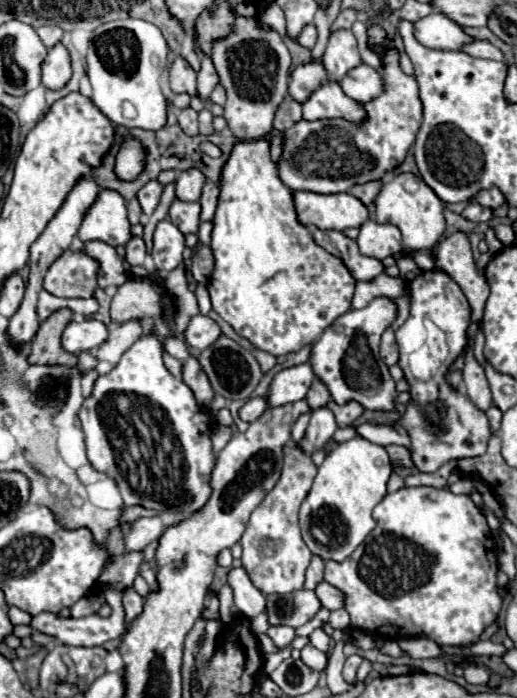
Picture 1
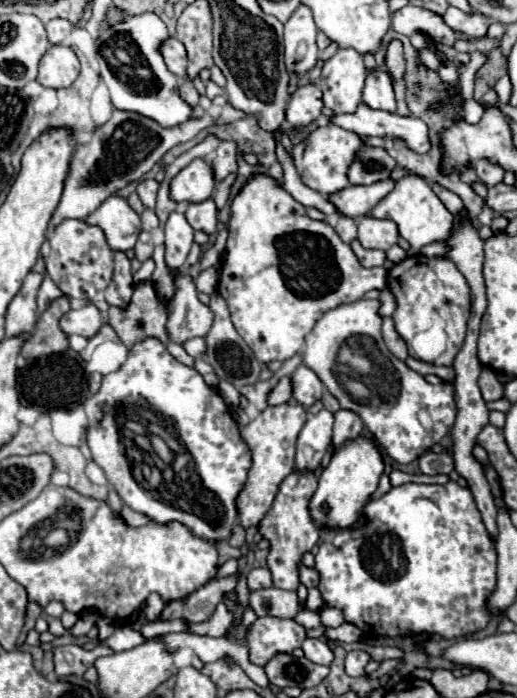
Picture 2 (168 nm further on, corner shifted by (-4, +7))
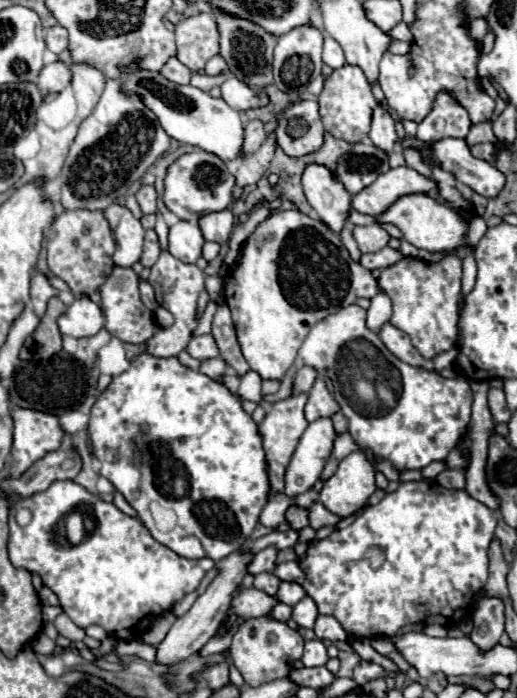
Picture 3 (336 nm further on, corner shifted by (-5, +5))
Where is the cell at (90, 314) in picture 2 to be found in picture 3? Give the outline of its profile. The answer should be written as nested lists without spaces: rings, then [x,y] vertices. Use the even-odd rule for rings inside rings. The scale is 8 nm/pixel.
[[[88,296],[76,298],[74,304],[58,318],[58,328],[66,336],[94,336],[104,326],[104,314]]]

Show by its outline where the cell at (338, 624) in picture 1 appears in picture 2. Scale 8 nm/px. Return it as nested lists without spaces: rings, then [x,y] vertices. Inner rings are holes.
[[[325,606],[325,608],[321,608],[319,616],[321,616],[323,626],[327,626],[327,628],[335,628],[335,626],[343,624],[343,612],[339,612],[339,608],[327,608]]]

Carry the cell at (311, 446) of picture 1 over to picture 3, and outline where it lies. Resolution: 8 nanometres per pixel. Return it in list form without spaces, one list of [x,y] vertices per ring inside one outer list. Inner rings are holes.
[[[330,418],[310,422],[284,474],[284,494],[296,496],[310,490],[330,458],[334,446],[334,426]]]

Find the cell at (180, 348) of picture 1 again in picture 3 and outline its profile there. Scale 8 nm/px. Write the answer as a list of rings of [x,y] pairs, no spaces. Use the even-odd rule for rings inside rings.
[[[204,334],[204,336],[196,336],[190,340],[188,344],[188,354],[198,358],[198,360],[208,360],[208,358],[216,358],[220,354],[218,346],[216,346],[216,340],[210,336],[210,334]]]

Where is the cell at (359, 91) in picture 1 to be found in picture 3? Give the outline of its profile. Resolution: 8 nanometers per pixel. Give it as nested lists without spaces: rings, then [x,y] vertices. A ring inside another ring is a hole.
[[[378,106],[374,110],[372,128],[370,128],[370,140],[372,140],[372,144],[376,148],[384,150],[386,154],[390,154],[392,148],[394,148],[394,144],[398,142],[396,128],[394,128],[394,118],[382,106]]]

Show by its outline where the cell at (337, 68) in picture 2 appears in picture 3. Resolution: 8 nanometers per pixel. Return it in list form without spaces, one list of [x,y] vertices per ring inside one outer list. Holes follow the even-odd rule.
[[[342,66],[330,74],[330,78],[324,82],[324,90],[318,98],[320,104],[320,120],[324,124],[324,130],[330,132],[334,138],[346,140],[346,142],[362,142],[370,132],[370,120],[372,112],[376,108],[376,100],[372,96],[372,88],[368,80],[364,78],[364,72],[358,66]]]

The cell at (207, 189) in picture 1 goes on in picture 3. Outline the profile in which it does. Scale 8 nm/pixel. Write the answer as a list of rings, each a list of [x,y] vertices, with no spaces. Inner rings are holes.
[[[250,120],[246,122],[246,138],[244,138],[244,154],[252,154],[256,152],[262,142],[266,140],[266,130],[264,130],[264,122],[262,120]]]

